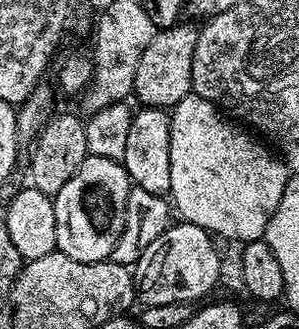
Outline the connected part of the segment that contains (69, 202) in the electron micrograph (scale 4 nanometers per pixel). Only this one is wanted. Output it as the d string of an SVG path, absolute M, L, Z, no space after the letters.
M86 156L84 163L80 163L80 171L76 171L76 175L72 175L72 179L68 179L68 183L64 183L64 187L60 187L60 191L53 194L52 197L54 210L56 211L56 243L58 244L57 252L68 255L80 263L96 263L97 261L104 261L113 258L114 248L120 239L120 231L124 231L124 207L128 203L128 191L131 187L132 182L121 161L104 159L103 157Z

